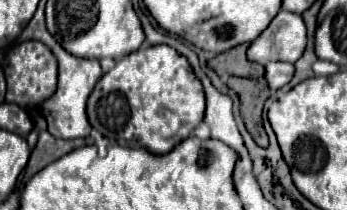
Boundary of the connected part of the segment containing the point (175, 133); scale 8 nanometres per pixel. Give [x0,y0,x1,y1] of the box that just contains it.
[87,44,205,154]

